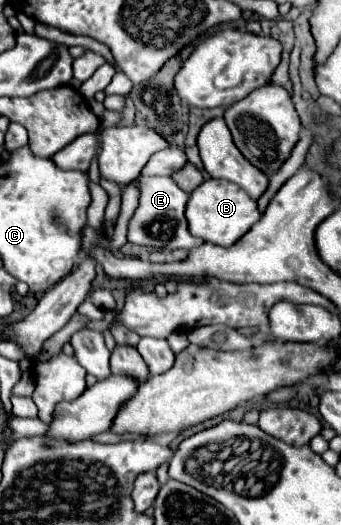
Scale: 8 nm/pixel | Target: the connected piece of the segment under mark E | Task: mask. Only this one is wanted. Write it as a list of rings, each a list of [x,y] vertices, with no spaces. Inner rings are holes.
[[[137,176],[135,180],[131,180],[131,184],[137,186],[139,190],[139,206],[133,214],[133,218],[129,220],[129,228],[127,228],[127,242],[131,244],[139,244],[139,246],[151,246],[151,248],[199,248],[203,242],[195,236],[191,236],[189,228],[187,228],[187,220],[185,220],[185,206],[187,206],[187,198],[189,194],[183,192],[173,178],[165,178],[165,176]]]

